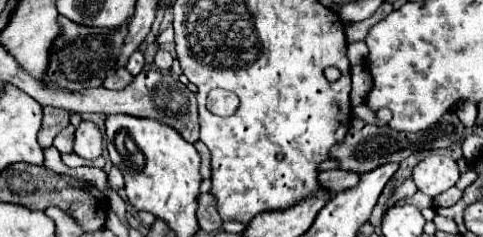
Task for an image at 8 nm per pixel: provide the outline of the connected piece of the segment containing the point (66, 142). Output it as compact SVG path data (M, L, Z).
M66 126L66 128L56 136L54 146L58 148L58 152L60 152L60 154L72 154L72 152L74 152L74 150L72 150L74 132L76 132L76 128L74 128L74 126Z

